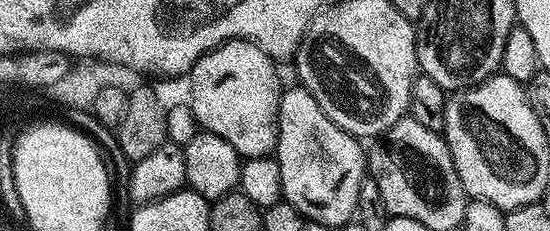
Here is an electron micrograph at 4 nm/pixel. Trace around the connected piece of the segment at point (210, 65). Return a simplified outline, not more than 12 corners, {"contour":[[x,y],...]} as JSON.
{"contour":[[228,39],[189,72],[202,130],[240,157],[279,142],[276,60]]}

